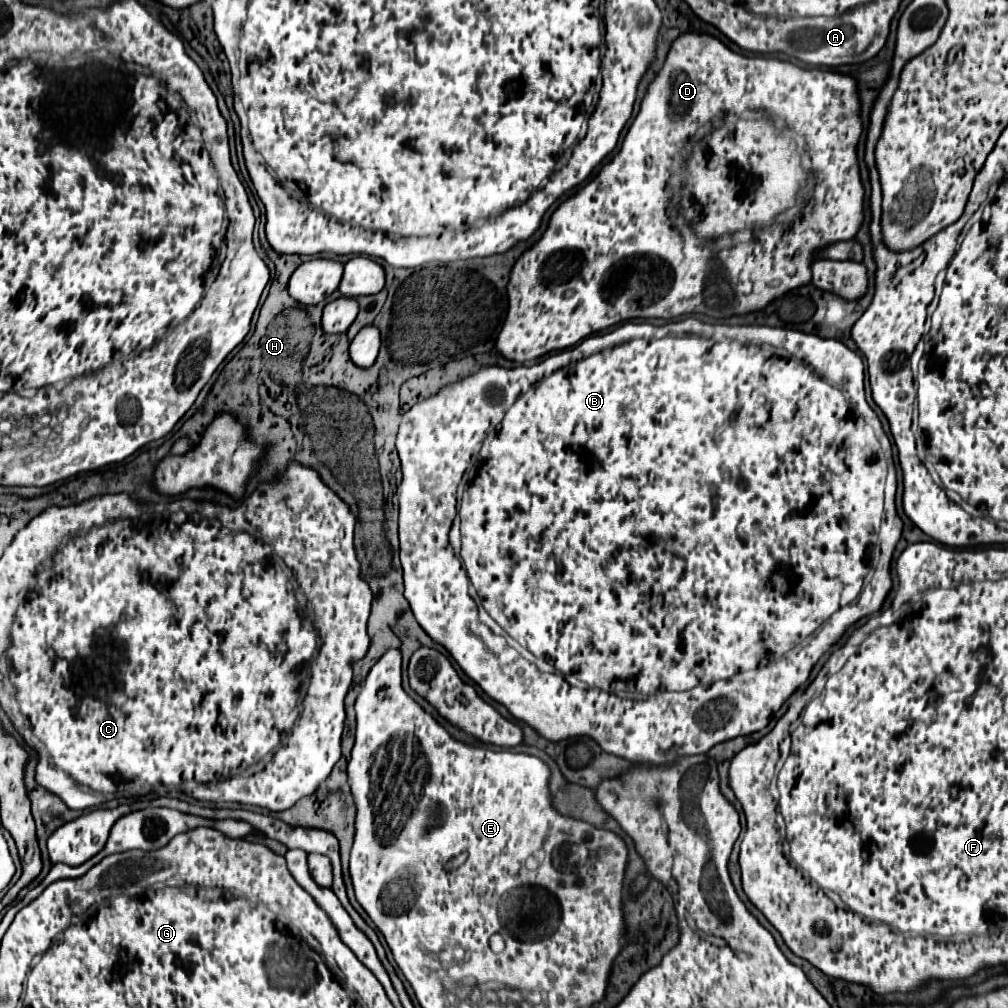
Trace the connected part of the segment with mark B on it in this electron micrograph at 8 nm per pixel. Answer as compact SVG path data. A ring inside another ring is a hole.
M688 316L678 322L668 322L662 326L656 326L647 321L628 321L619 328L615 328L613 332L591 336L591 338L583 340L579 346L573 346L573 348L561 350L561 352L553 352L551 356L547 356L545 360L541 360L537 364L519 366L519 368L511 368L511 370L497 368L497 366L481 368L479 372L475 372L475 374L471 374L463 380L441 386L437 394L417 402L409 412L405 412L401 416L401 426L399 426L399 434L397 434L397 452L401 461L401 468L403 468L402 481L398 487L398 535L399 540L401 540L401 566L403 566L403 578L405 578L405 598L411 606L419 626L431 636L433 642L447 648L447 652L455 658L455 662L461 666L461 670L475 684L479 684L481 690L489 698L503 704L515 720L525 722L539 736L543 736L551 742L561 742L561 740L575 738L575 736L589 736L605 752L615 754L619 758L625 758L629 762L669 764L681 754L685 754L685 756L705 754L715 744L721 744L721 742L737 738L737 736L747 736L747 734L759 732L769 724L771 716L787 702L787 698L793 696L797 692L797 688L801 688L807 682L813 666L819 662L819 658L825 652L829 652L829 648L833 644L839 642L839 638L845 634L845 630L851 624L855 624L859 618L881 610L881 606L883 606L883 602L885 602L885 598L887 598L887 594L893 586L893 582L891 582L891 556L893 556L893 550L895 550L895 546L901 538L903 522L897 516L895 506L896 469L891 458L889 458L887 475L887 462L883 458L883 454L891 454L891 442L887 434L883 432L883 426L881 426L877 414L871 410L871 406L865 400L861 356L857 356L853 350L849 350L839 340L825 340L825 338L819 338L815 334L805 334L805 332L799 332L799 330L785 330L785 328L771 328L771 326L721 326L721 323L704 322L693 316ZM565 446L569 446L569 454L565 454L565 458L561 458L561 450L565 450ZM883 488L885 488L885 519L881 524L881 518L883 518ZM827 492L835 496L833 502L821 502L823 500L821 494L827 494ZM455 515L459 515L461 518L462 544L459 556L456 556L453 548L449 546L449 530L451 530ZM877 530L879 530L878 538L881 551L879 564L875 568L871 580L867 584L863 584L865 576L871 570L869 568L869 558L871 558L873 542L877 538Z

